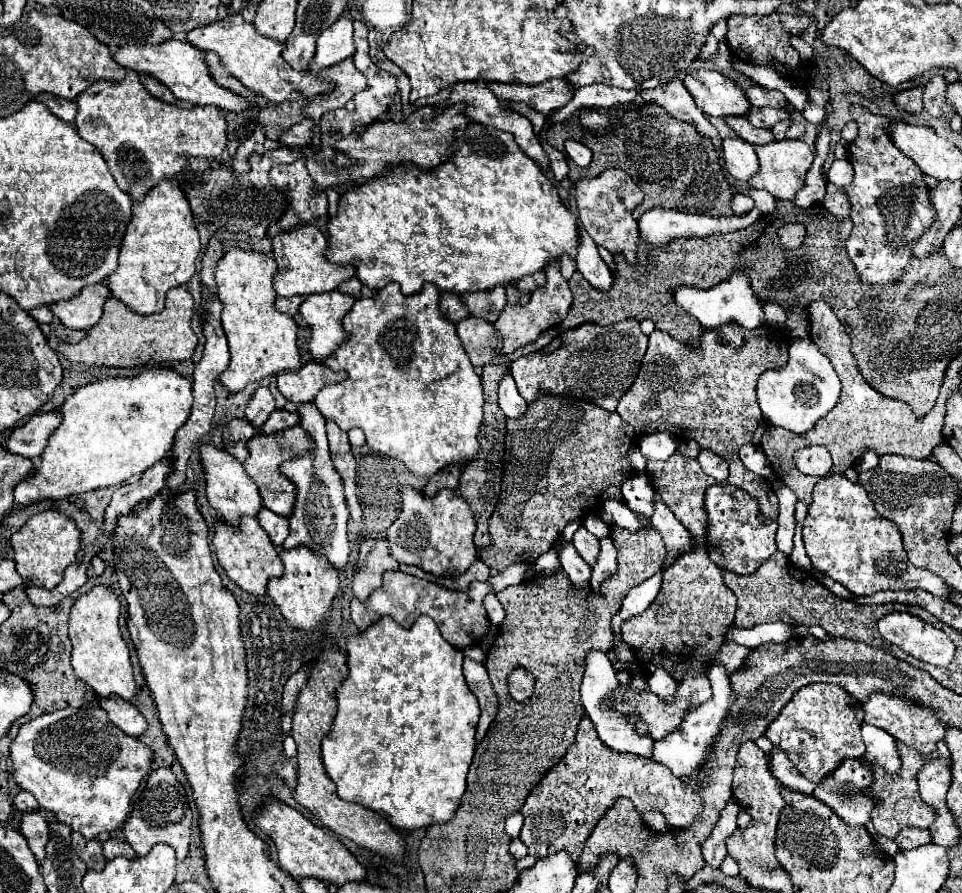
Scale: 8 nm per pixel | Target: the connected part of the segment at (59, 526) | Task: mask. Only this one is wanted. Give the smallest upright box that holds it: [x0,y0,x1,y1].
[10,509,80,589]

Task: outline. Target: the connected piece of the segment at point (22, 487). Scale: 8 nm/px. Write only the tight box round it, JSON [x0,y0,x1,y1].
[14,369,192,507]

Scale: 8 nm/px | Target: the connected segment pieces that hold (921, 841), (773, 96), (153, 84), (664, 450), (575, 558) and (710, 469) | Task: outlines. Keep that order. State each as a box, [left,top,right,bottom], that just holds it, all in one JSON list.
[[896,827,932,849],[746,87,786,107],[140,75,178,105],[640,431,678,461],[554,541,592,587],[698,449,728,481]]

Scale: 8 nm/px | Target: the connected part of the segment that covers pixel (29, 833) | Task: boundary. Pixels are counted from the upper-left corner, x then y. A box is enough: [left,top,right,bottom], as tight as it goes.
[20,811,48,863]

